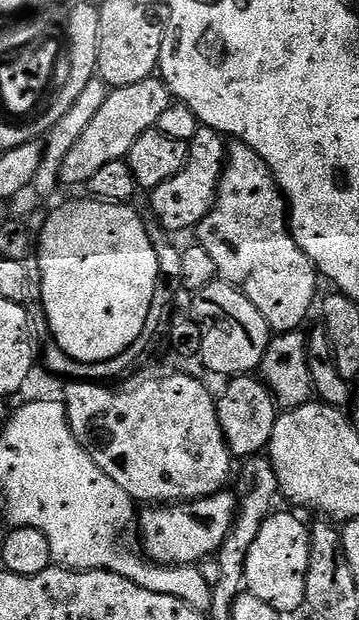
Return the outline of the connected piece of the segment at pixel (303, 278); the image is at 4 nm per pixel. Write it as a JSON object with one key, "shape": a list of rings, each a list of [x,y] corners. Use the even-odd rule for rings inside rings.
{"shape":[[[233,140],[228,143],[225,155],[225,170],[221,173],[217,188],[217,199],[209,215],[195,227],[196,241],[205,249],[211,260],[215,260],[215,268],[220,281],[231,284],[259,308],[263,320],[270,331],[286,334],[304,327],[305,317],[309,309],[314,309],[319,275],[313,267],[313,261],[299,248],[289,228],[287,217],[287,199],[273,178],[271,168],[247,144]]]}

